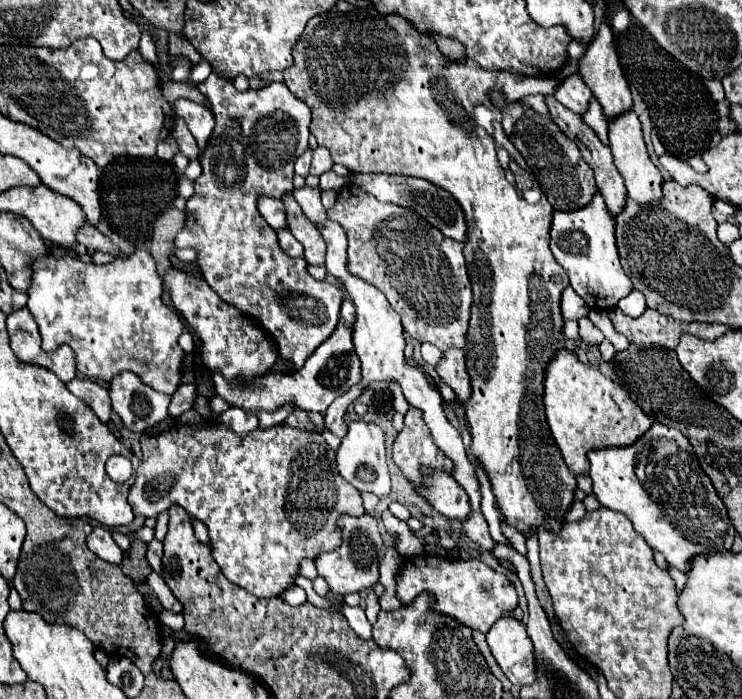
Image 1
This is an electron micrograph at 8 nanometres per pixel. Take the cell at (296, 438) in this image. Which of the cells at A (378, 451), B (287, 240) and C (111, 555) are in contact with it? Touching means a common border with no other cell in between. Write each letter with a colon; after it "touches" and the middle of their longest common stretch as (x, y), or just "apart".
A: touches (344, 477)
B: apart
C: apart

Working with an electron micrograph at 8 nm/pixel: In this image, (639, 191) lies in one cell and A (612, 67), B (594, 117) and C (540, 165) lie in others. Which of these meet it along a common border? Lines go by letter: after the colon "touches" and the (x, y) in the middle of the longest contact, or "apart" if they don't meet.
A: touches (619, 115)
B: touches (607, 133)
C: apart

